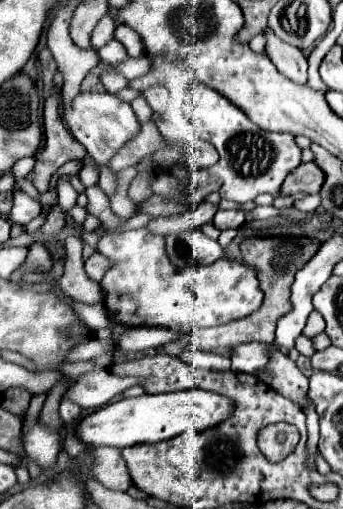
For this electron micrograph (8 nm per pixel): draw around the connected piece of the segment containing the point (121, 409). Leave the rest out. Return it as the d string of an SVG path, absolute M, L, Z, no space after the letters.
M187 389L187 391L173 391L173 393L159 393L159 395L141 395L141 397L127 397L105 405L91 415L87 415L77 435L87 445L109 445L109 447L131 447L139 443L157 443L171 437L177 437L185 431L205 431L223 423L233 413L233 401L219 393L203 391L203 389Z

